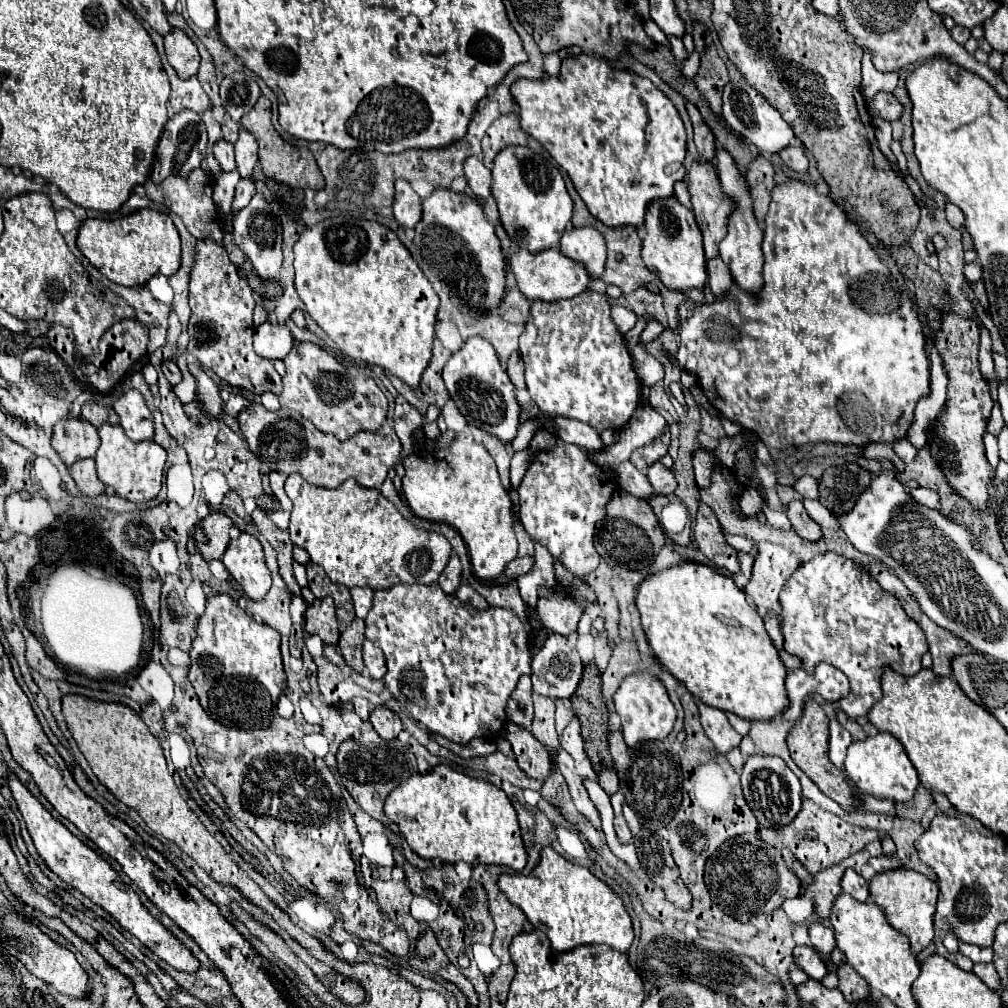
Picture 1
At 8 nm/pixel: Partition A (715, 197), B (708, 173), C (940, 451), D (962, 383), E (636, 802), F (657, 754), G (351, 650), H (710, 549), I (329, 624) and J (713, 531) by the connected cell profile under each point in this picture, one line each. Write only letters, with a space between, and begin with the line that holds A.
A B
C D
E F
G
H J
I

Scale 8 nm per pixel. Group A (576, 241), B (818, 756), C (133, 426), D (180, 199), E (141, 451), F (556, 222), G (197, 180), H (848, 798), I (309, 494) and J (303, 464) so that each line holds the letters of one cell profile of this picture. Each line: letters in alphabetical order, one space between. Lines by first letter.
A
B H
C
D G
E
F
I
J

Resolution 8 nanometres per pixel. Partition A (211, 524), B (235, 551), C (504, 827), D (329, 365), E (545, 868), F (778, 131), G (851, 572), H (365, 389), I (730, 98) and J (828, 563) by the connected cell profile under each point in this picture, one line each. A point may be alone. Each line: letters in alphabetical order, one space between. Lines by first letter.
A
B
C
D H
E
F I
G J

